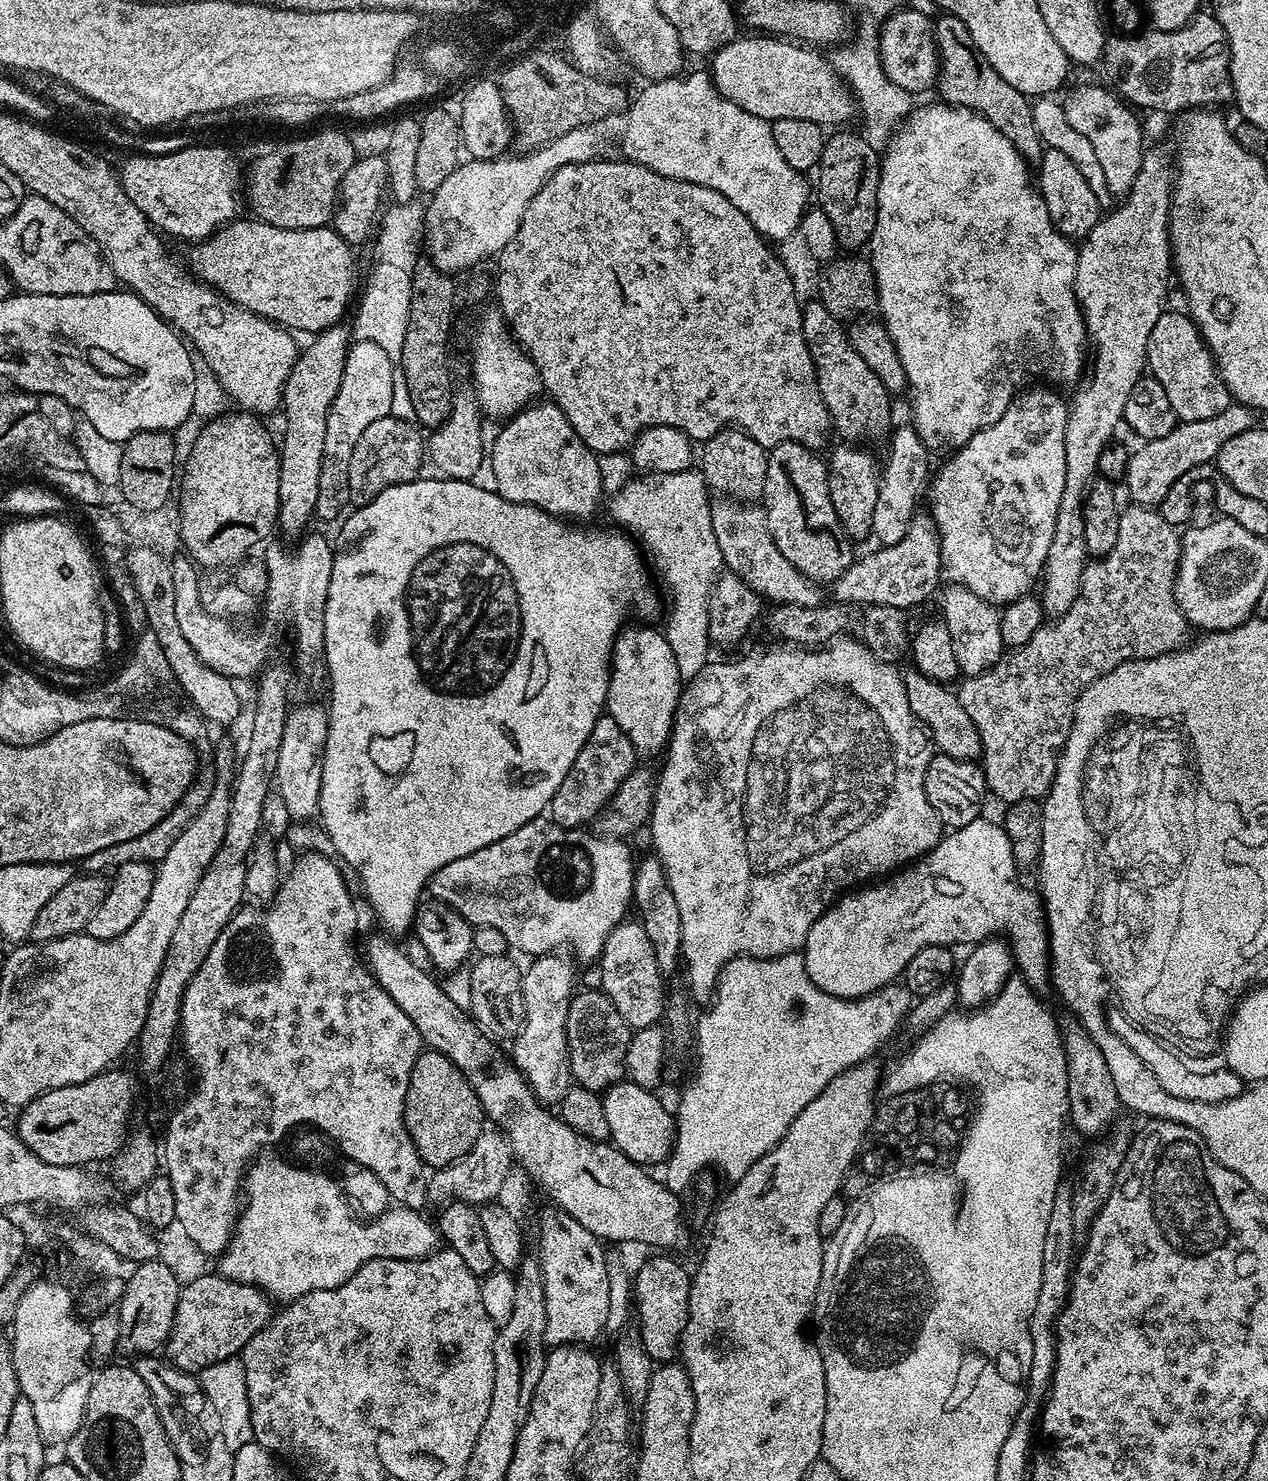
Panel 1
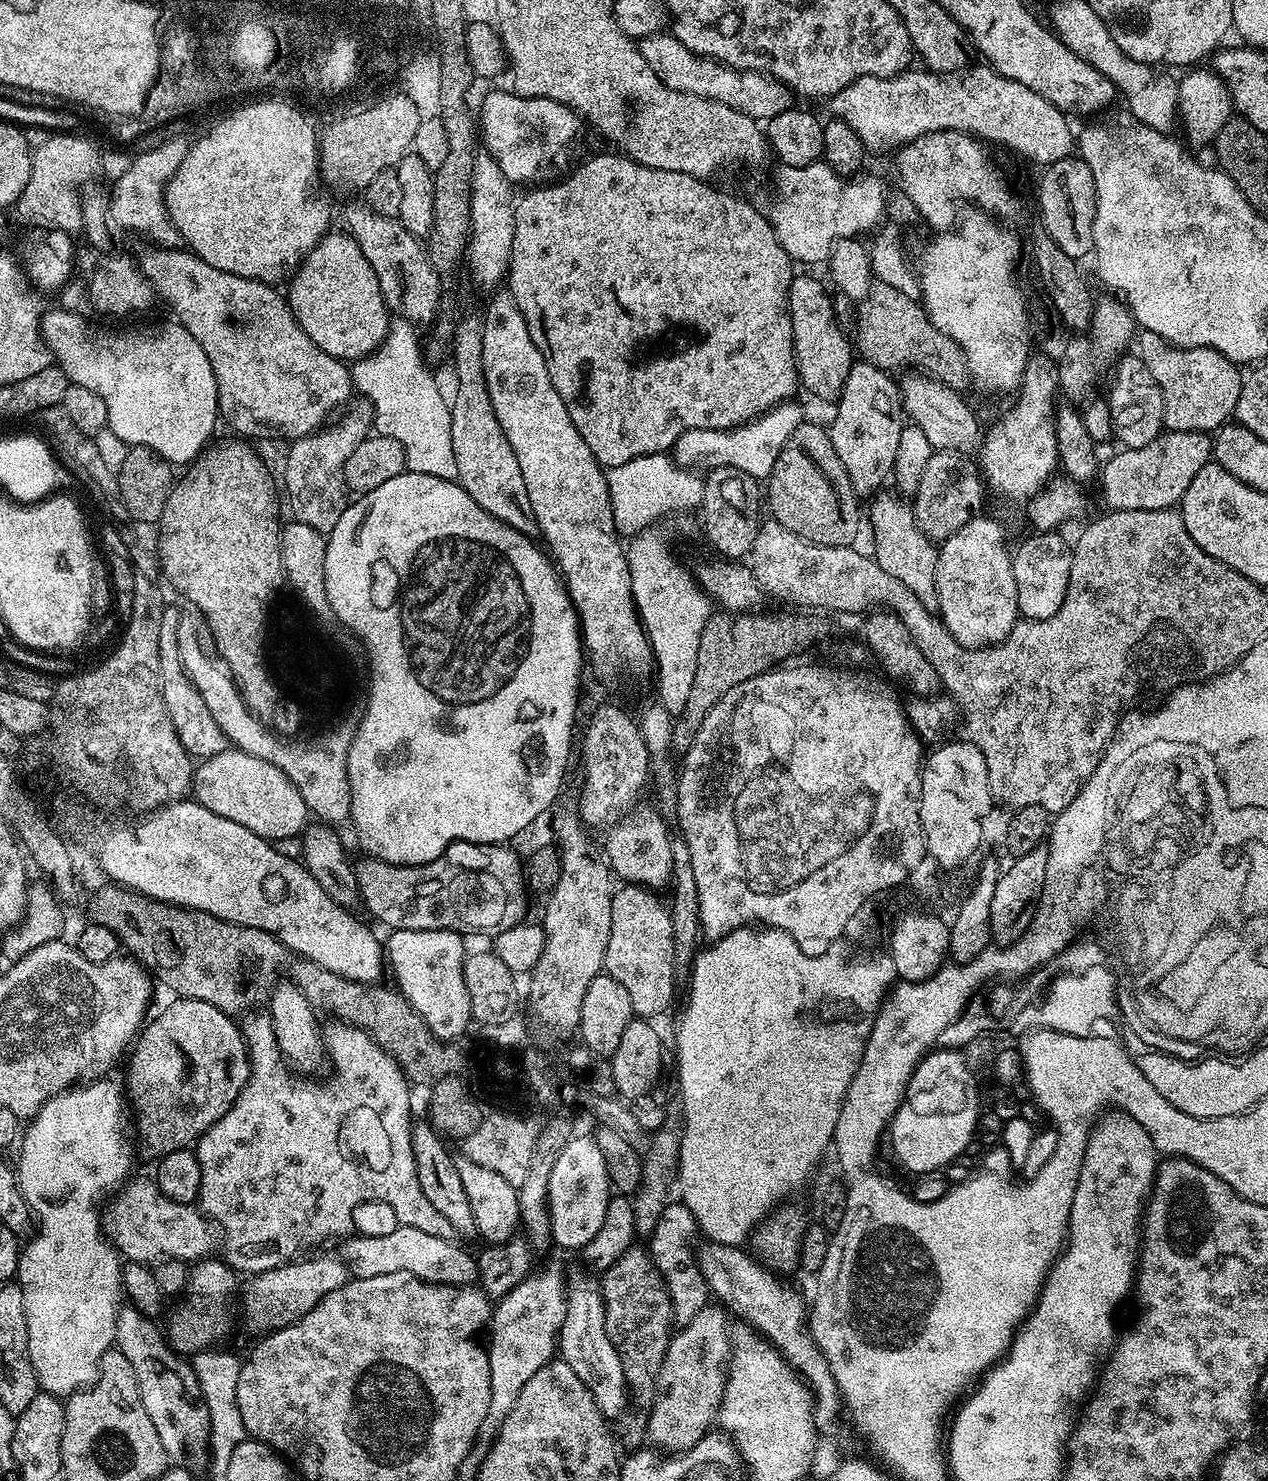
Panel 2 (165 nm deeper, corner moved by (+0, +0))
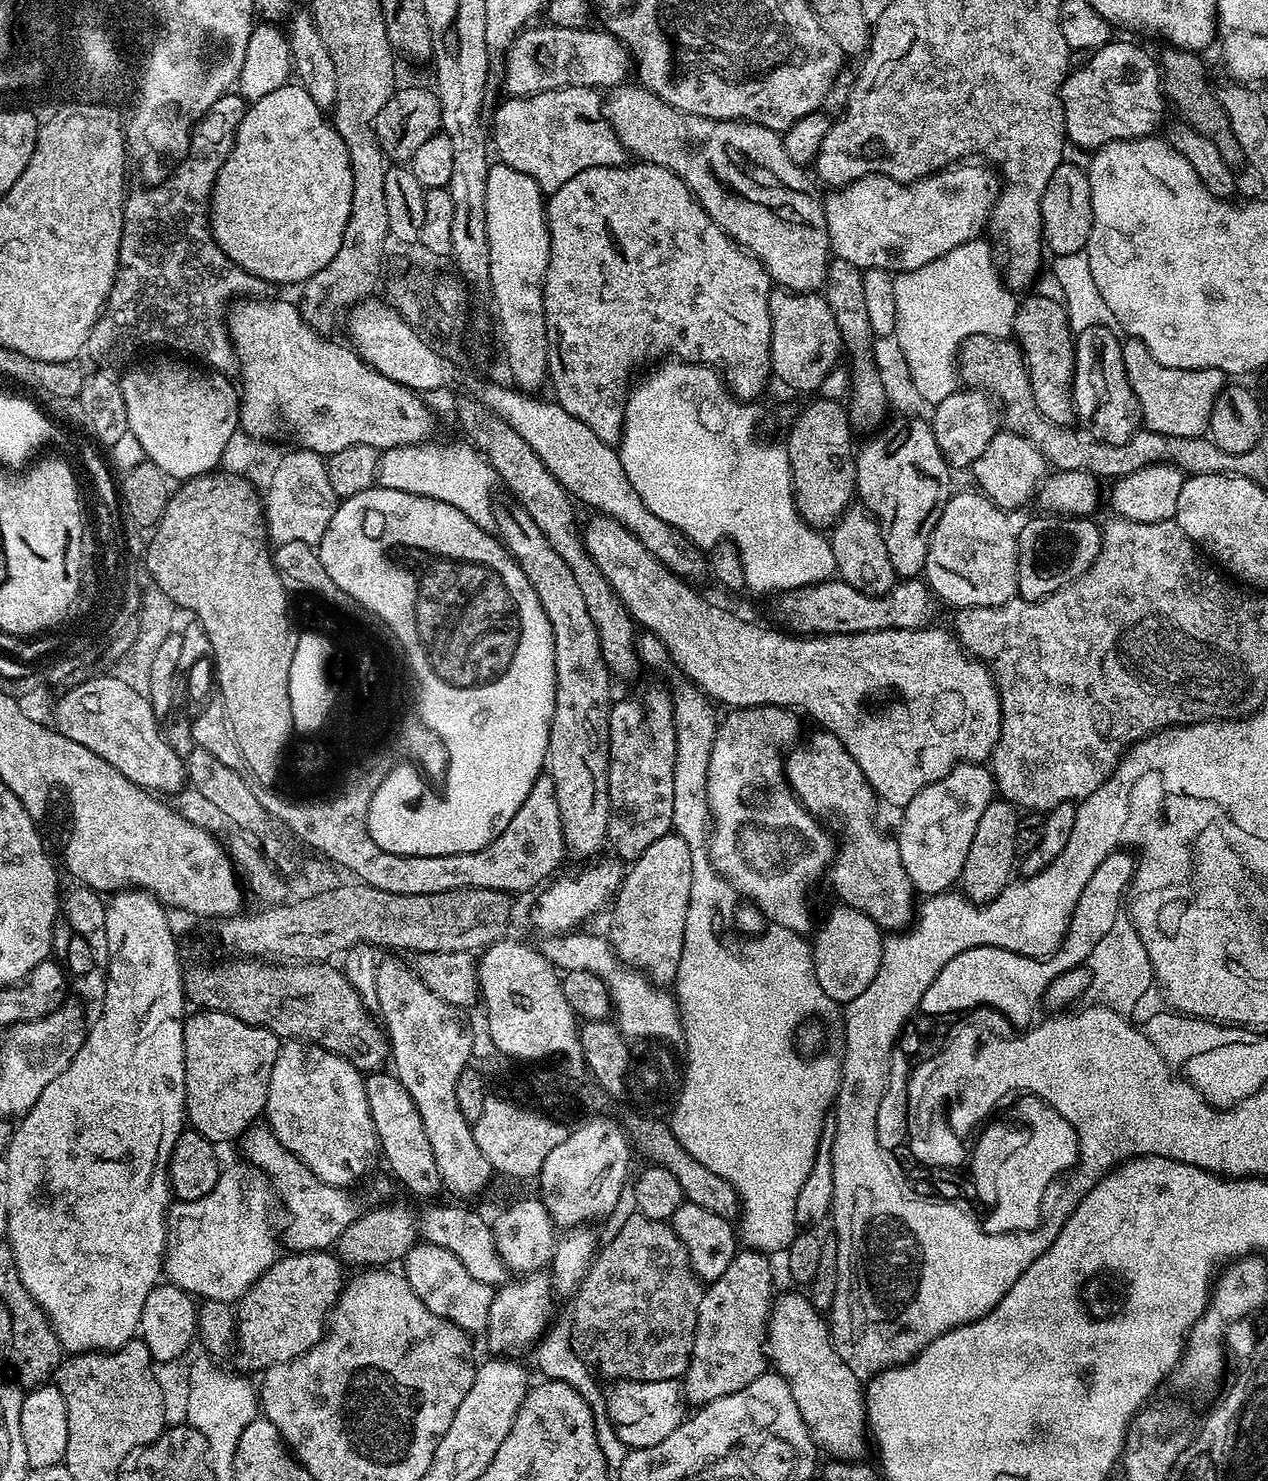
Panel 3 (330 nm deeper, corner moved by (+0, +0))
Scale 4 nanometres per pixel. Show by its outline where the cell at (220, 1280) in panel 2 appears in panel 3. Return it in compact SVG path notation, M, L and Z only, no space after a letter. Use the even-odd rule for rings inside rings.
M331 1251L287 1255L275 1260L235 1305L241 1369L263 1370L306 1354L306 1350L323 1338L332 1309L336 1307L336 1299L344 1288L345 1265Z

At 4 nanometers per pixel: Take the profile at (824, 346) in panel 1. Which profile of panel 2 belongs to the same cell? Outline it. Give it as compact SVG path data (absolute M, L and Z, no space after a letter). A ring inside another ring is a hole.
M793 275L788 287L788 309L790 310L790 322L792 323L792 341L796 351L796 372L800 376L803 391L817 396L820 400L835 401L839 397L842 386L846 382L846 374L850 374L854 363L854 344L844 337L845 329L836 319L836 306L833 297L828 297L829 289L820 280L812 276Z

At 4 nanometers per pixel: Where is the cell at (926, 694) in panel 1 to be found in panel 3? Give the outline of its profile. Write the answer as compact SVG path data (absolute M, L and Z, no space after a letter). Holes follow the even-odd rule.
M863 506L849 507L831 529L832 557L839 579L845 580L854 590L867 596L885 596L898 583L890 554L886 554L884 535L872 513Z

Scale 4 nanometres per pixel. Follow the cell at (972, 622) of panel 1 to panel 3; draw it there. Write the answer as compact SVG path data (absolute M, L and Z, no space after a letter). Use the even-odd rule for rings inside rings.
M957 491L948 497L932 531L922 576L941 601L956 604L957 609L994 608L1013 599L1018 592L1018 532L1015 527L1012 529L1005 509L988 499L983 491L971 491Z

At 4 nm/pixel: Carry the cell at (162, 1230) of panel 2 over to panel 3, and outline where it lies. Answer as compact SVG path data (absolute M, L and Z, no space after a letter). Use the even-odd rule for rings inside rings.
M243 1166L244 1168L228 1168L225 1167L221 1171L218 1182L214 1186L214 1190L210 1190L210 1194L206 1194L206 1198L198 1198L197 1200L182 1200L173 1203L168 1210L168 1247L164 1254L163 1275L166 1277L167 1283L187 1292L193 1298L200 1300L221 1300L227 1304L238 1302L248 1291L250 1286L257 1278L261 1276L267 1268L278 1259L278 1251L276 1252L276 1240L278 1244L278 1232L272 1229L272 1200L274 1204L274 1193L270 1187L270 1181L259 1168L251 1166Z

